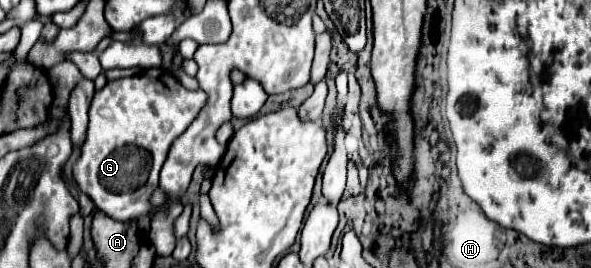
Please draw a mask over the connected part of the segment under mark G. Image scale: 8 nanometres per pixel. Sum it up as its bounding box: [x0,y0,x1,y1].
[72,68,208,220]

